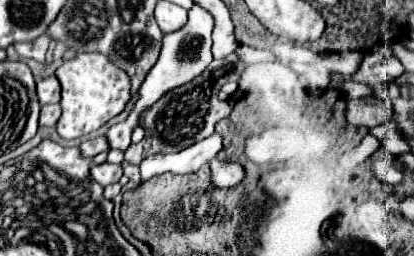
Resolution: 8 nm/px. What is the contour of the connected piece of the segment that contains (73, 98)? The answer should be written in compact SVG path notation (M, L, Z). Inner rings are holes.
M79 52L75 58L65 60L57 70L55 76L61 84L61 108L63 114L57 122L57 132L61 138L79 138L83 134L89 134L93 130L99 130L107 120L111 120L113 116L117 116L119 112L123 112L125 104L131 100L131 78L125 70L121 70L119 66L113 66L113 62L101 54L101 52Z

